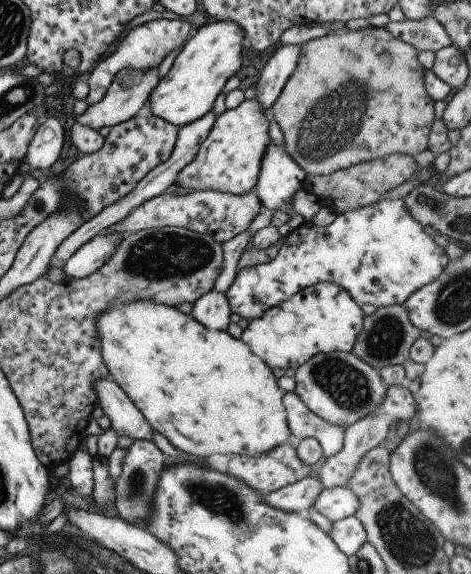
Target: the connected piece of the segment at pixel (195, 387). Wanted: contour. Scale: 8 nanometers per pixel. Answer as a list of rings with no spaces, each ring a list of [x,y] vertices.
[[[133,300],[133,302],[129,302],[129,304],[121,304],[121,306],[111,306],[111,308],[107,308],[105,312],[101,312],[101,316],[97,316],[97,336],[101,338],[101,356],[103,356],[103,360],[105,360],[105,366],[107,366],[107,370],[109,370],[110,379],[113,382],[117,382],[119,386],[121,386],[121,390],[129,396],[129,400],[137,406],[139,412],[141,412],[141,416],[151,424],[151,428],[155,431],[161,433],[175,448],[181,450],[181,452],[185,452],[185,454],[191,455],[193,458],[198,458],[200,460],[205,460],[211,455],[215,454],[235,454],[235,456],[259,456],[261,452],[273,452],[273,448],[277,448],[280,443],[285,442],[294,442],[294,438],[291,434],[291,430],[289,430],[289,426],[287,424],[287,410],[285,410],[285,406],[283,404],[283,396],[286,396],[287,393],[284,390],[279,388],[278,379],[273,376],[274,372],[263,360],[259,360],[253,352],[249,349],[249,346],[246,346],[241,339],[233,338],[227,330],[211,330],[211,328],[205,328],[205,326],[201,326],[201,322],[197,322],[195,318],[191,314],[183,314],[178,308],[174,308],[173,306],[167,306],[167,304],[157,304],[157,302],[149,302],[149,300]]]

